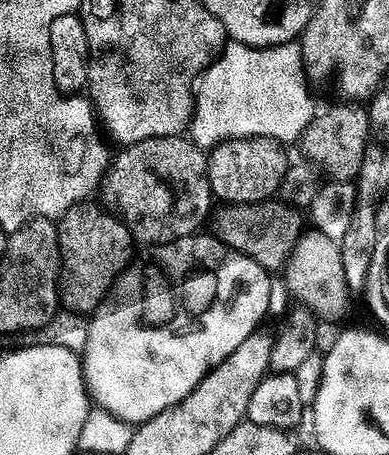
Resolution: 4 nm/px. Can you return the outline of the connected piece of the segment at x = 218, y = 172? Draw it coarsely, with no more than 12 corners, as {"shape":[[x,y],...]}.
{"shape":[[273,139],[209,148],[210,194],[226,205],[278,195],[288,158]]}

